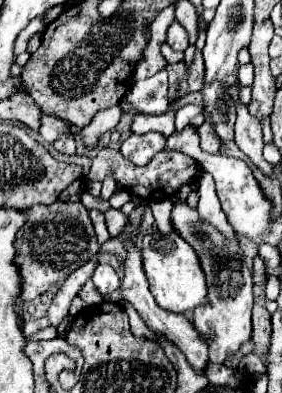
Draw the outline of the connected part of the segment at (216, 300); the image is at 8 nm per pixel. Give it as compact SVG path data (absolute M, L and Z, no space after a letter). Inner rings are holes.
M177 201L173 205L171 211L171 225L175 229L175 233L181 235L181 239L185 239L197 253L201 269L205 273L207 279L207 305L205 307L197 307L193 311L193 325L197 327L199 333L209 337L209 361L211 363L223 363L227 359L229 353L235 353L247 339L251 339L251 307L253 307L253 281L251 281L251 273L249 267L245 263L245 255L243 249L239 247L237 241L229 241L217 227L213 227L211 223L203 221L197 213L197 207L191 207L187 201Z

